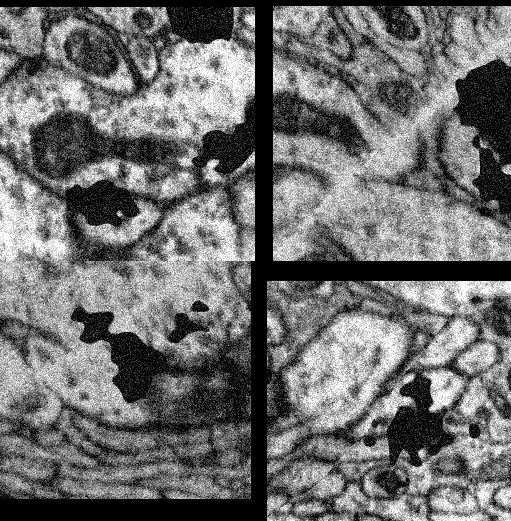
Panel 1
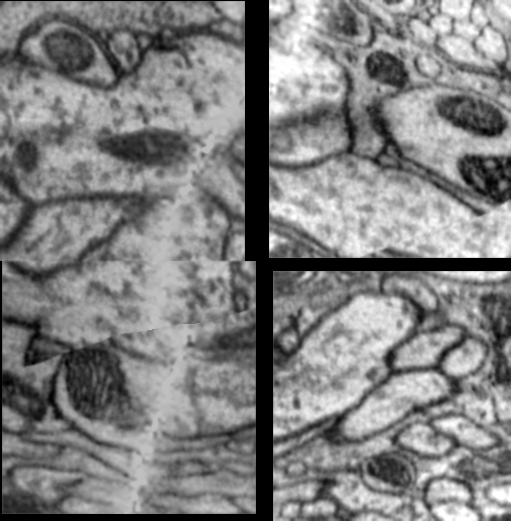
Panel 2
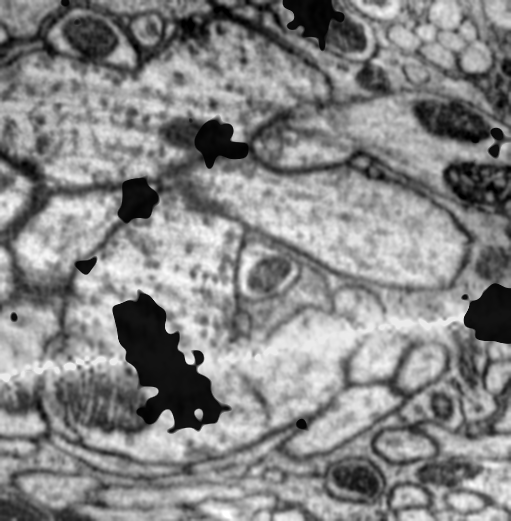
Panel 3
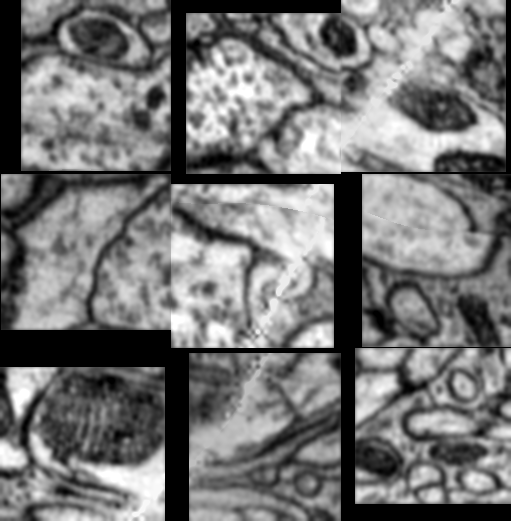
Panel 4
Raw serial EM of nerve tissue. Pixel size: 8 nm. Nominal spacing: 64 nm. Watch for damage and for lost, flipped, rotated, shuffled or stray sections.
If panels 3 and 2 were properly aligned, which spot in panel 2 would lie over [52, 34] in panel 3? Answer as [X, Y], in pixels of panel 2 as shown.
[28, 50]

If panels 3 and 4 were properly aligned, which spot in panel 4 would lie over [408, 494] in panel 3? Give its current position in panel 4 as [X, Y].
[430, 473]

